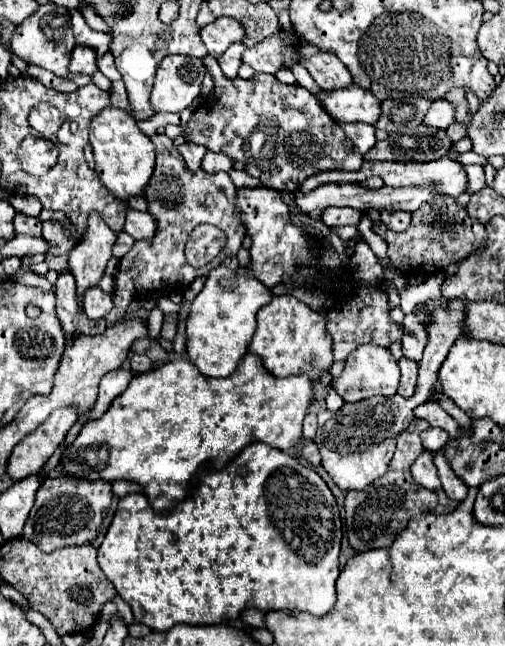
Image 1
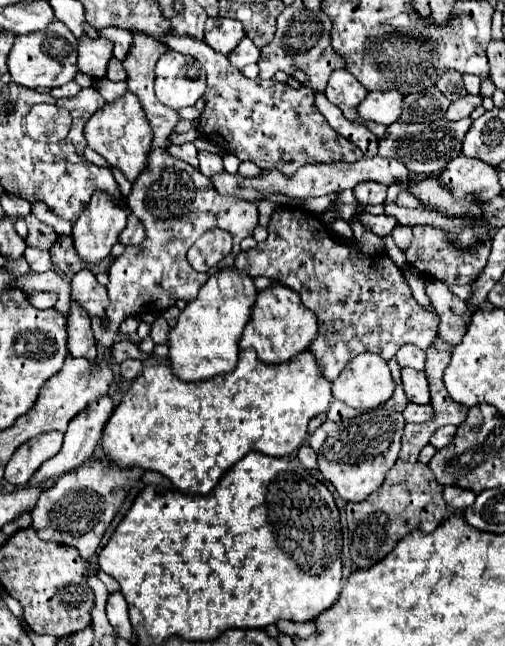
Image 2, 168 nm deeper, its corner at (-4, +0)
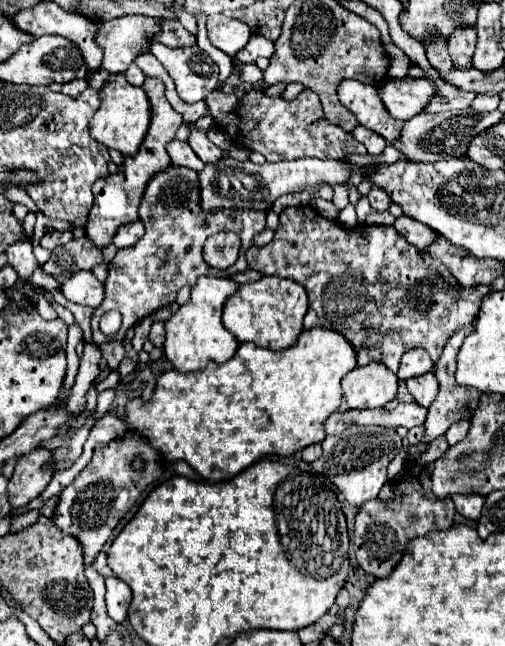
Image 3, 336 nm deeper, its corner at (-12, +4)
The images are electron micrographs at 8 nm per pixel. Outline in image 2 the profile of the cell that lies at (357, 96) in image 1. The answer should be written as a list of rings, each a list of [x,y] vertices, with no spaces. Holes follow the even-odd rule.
[[[398,90],[388,92],[368,92],[364,102],[356,108],[362,120],[372,120],[376,124],[392,124],[402,112],[402,94]]]

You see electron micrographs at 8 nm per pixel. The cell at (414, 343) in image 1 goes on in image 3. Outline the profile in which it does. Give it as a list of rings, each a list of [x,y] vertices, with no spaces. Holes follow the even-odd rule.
[[[412,348],[412,350],[404,352],[404,356],[402,356],[398,378],[406,380],[406,378],[422,376],[424,372],[430,372],[430,370],[432,370],[430,356],[422,348]]]

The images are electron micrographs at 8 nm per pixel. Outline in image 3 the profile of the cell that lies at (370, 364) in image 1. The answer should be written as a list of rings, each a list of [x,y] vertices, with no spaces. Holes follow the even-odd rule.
[[[380,362],[358,366],[342,378],[344,400],[350,408],[382,408],[396,398],[398,378]]]

